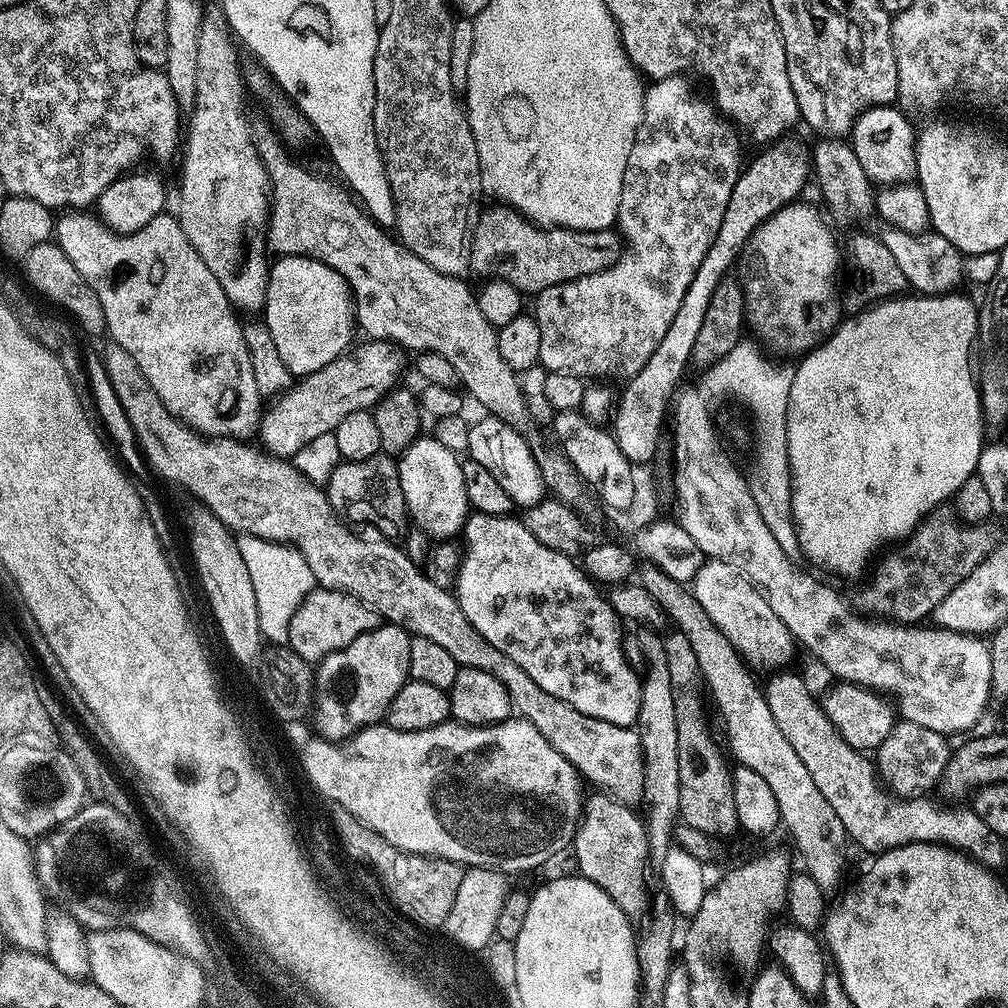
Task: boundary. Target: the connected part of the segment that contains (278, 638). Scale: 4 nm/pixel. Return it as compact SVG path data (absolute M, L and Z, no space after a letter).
M241 535L238 543L246 570L250 570L250 582L254 582L254 598L258 598L258 622L260 635L269 645L287 644L290 634L290 618L302 606L302 602L317 587L314 570L306 566L306 558L297 548L288 544L275 544L262 538Z

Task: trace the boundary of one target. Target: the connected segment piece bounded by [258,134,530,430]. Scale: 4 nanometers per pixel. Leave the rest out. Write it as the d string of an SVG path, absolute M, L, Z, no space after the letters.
M277 135L259 137L258 147L260 150L260 157L264 163L264 169L268 171L268 178L270 181L270 211L268 213L268 247L277 257L281 256L308 256L312 260L322 262L326 266L330 266L338 274L342 274L344 281L348 283L348 289L352 292L352 302L354 311L356 313L356 324L365 332L365 337L373 340L391 340L393 344L399 346L401 349L409 350L413 348L413 353L419 354L421 352L437 352L442 354L442 358L448 359L454 370L458 370L458 378L462 385L463 391L473 396L482 407L485 408L485 413L491 414L493 417L500 419L504 423L508 423L510 427L519 430L529 427L530 421L528 419L528 411L526 410L526 402L524 401L524 389L520 382L520 377L513 368L506 366L506 362L502 362L502 354L498 354L498 338L496 337L497 329L492 327L490 322L486 322L482 310L478 310L478 302L476 301L476 292L473 289L468 289L465 282L459 276L447 276L438 270L434 270L434 266L430 266L426 262L422 262L422 258L418 258L418 254L414 254L404 244L400 243L395 235L389 234L385 229L381 228L363 207L343 187L338 188L331 184L328 180L322 180L315 176L312 172L307 172L298 164L294 164L289 158L289 151L282 145L280 138Z

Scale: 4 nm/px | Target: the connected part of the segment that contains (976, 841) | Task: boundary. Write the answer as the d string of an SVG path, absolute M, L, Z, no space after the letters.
M786 670L769 680L772 681L766 684L766 695L774 722L778 722L778 730L782 730L786 742L794 746L794 754L802 758L802 766L810 770L814 786L822 790L822 798L826 798L826 802L834 806L834 814L842 818L842 826L848 831L848 839L853 845L857 844L871 854L879 854L889 848L901 848L903 844L942 844L980 861L985 868L1000 870L1004 864L1005 841L994 834L994 830L990 830L971 807L939 808L928 798L893 798L888 795L878 787L869 757L851 748L840 737L802 677Z

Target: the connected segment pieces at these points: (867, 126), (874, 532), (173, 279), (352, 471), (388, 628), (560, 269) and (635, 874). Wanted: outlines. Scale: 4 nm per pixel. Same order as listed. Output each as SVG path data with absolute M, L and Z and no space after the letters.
M899 107L871 108L857 118L850 133L850 143L862 170L876 186L899 186L916 180L916 138L912 124Z
M904 294L899 298L877 302L865 308L863 312L841 319L831 336L807 353L797 363L801 364L792 372L790 402L786 410L786 450L788 465L792 471L792 521L796 523L796 537L800 543L802 556L836 576L862 575L864 567L868 563L869 565L873 563L872 555L879 548L887 549L897 542L907 541L926 516L935 508L951 501L958 486L962 486L966 478L976 474L980 451L986 446L982 432L984 419L980 411L978 380L974 375L974 341L978 331L978 308L960 295Z
M72 210L61 215L64 217L54 224L54 240L66 258L74 262L74 270L86 278L90 290L98 294L102 314L106 314L107 335L112 335L111 343L126 350L138 362L138 370L142 370L154 394L162 398L162 406L186 427L205 438L251 441L251 436L255 437L260 430L262 397L254 383L254 366L250 366L244 329L241 321L236 321L237 313L222 286L218 286L218 278L210 274L206 262L198 258L198 250L190 246L190 238L186 238L179 219L161 214L146 222L142 230L118 236L95 215L88 214L84 210Z
M381 454L362 458L362 462L341 462L334 474L330 474L326 491L333 510L337 514L343 514L349 521L357 520L360 524L377 528L380 531L377 533L389 542L403 541L408 535L410 517L406 498L402 494L400 465L393 457Z
M387 622L381 623L379 628L370 630L344 648L331 652L319 661L314 672L314 716L316 712L316 728L321 737L331 742L351 740L363 728L370 728L379 724L388 715L390 702L394 702L394 694L402 690L410 677L410 642L412 636L405 628Z
M496 207L500 208L488 208L477 220L475 217L470 232L470 268L481 278L505 280L521 294L539 294L555 284L601 272L619 259L622 240L615 231L607 228L597 232L550 228L533 224L515 208Z
M592 794L587 797L580 826L576 831L574 855L579 875L594 882L630 918L643 917L650 908L648 894L648 829L633 809L619 804L611 796Z

